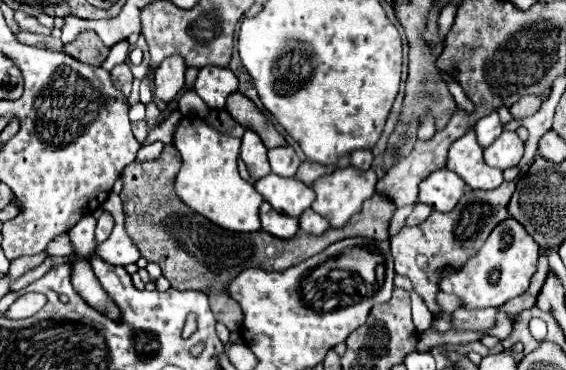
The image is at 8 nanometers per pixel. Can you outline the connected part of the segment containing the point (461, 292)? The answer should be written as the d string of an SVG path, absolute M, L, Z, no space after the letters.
M510 217L490 233L484 247L462 269L448 269L444 273L440 289L460 297L466 309L502 307L506 301L522 295L528 289L530 277L536 273L538 251L540 247L532 235L528 235L528 231L524 231L524 227Z

